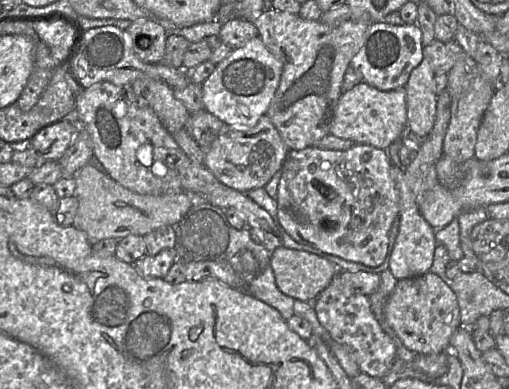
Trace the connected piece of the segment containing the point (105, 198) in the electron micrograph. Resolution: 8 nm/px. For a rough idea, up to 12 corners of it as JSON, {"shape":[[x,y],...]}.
{"shape":[[89,163],[72,225],[92,243],[173,226],[198,200],[136,193]]}

